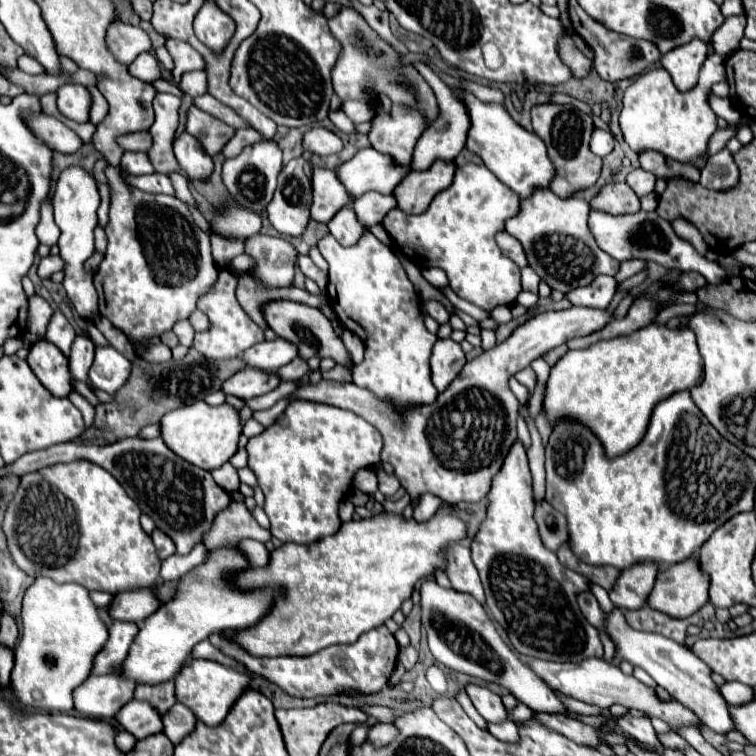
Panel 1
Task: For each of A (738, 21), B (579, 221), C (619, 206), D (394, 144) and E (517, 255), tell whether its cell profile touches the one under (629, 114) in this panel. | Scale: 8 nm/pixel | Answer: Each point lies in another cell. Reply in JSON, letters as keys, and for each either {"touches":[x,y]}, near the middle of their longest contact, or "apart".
{"A":{"touches":[719,55]},"B":"apart","C":"apart","D":"apart","E":"apart"}

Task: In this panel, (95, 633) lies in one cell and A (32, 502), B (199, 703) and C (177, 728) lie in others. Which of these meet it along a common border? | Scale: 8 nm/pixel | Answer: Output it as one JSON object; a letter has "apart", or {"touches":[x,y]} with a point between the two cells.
{"A":{"touches":[62,582]},"B":"apart","C":"apart"}

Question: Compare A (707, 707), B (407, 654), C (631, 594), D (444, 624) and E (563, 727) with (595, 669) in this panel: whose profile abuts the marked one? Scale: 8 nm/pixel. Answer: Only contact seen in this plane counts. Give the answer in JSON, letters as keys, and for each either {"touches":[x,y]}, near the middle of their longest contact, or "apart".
{"A":{"touches":[689,708]},"B":"apart","C":"apart","D":{"touches":[539,676]},"E":"apart"}

